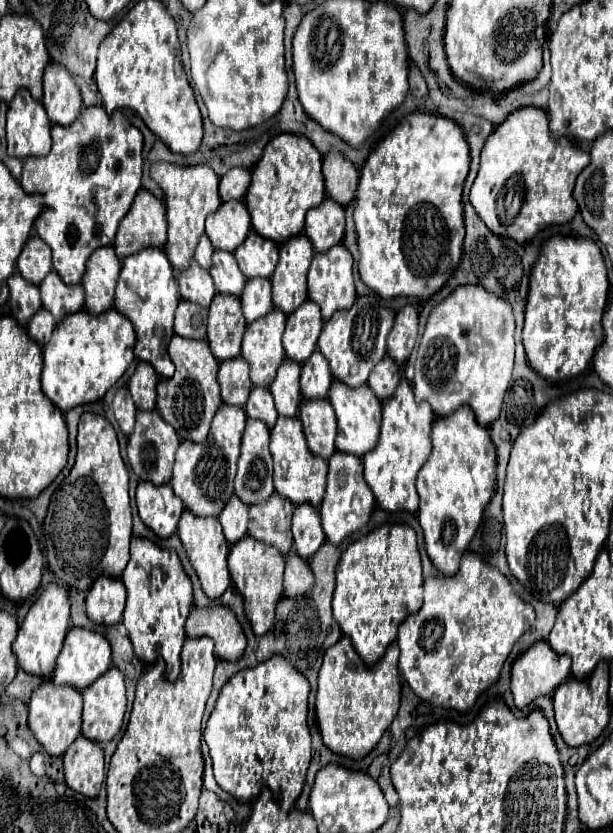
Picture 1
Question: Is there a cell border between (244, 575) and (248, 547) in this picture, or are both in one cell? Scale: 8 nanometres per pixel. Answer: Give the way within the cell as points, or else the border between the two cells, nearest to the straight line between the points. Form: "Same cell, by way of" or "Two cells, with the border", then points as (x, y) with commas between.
Same cell, by way of (238, 561)

